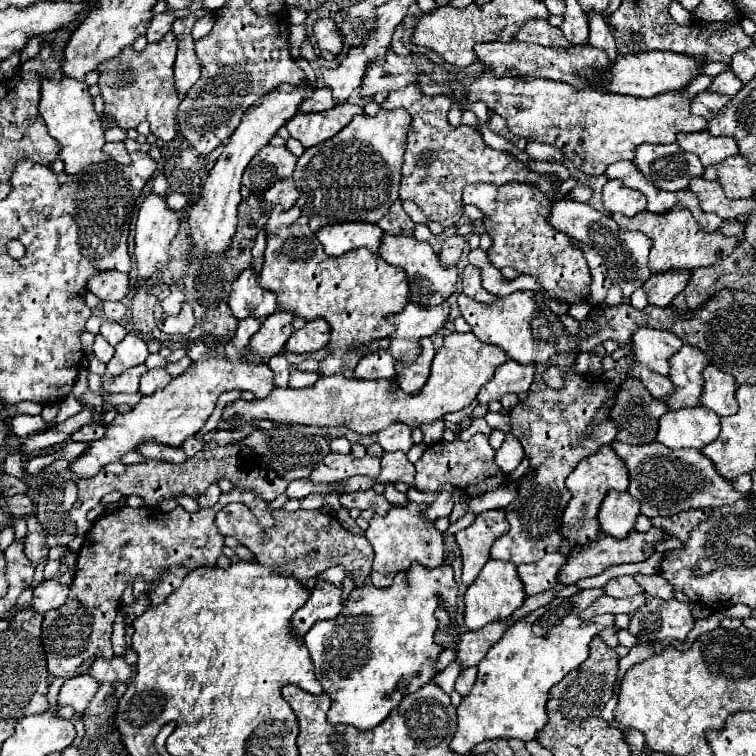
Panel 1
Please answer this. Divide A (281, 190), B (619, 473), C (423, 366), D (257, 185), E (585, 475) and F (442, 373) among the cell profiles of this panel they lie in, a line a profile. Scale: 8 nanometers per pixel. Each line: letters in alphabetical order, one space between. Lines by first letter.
A
B E
C
D
F

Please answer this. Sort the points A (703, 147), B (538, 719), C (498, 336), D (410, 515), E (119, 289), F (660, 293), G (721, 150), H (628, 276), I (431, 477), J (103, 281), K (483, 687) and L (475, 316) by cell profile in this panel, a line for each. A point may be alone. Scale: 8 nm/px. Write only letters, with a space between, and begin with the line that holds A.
A G
B K
C L
D
E J
F
H
I

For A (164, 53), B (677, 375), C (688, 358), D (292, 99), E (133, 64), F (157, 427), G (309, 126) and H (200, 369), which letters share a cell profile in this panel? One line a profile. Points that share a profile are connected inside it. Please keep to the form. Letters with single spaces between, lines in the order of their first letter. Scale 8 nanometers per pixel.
A E
B C
D
F H
G

